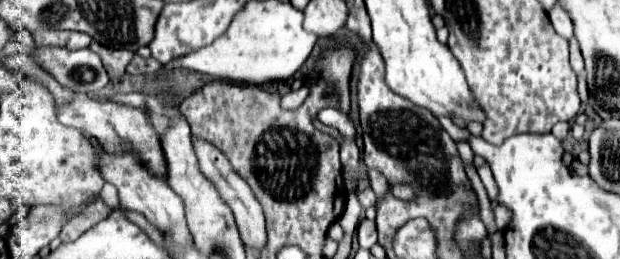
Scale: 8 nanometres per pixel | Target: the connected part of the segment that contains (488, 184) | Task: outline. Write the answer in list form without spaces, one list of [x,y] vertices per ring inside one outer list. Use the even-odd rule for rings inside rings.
[[[486,161],[480,167],[478,167],[477,173],[480,179],[482,179],[482,183],[484,183],[486,191],[488,191],[488,197],[494,201],[494,199],[496,199],[496,195],[498,195],[498,187],[496,187],[496,183],[494,183],[494,177],[492,177],[492,169],[490,169],[490,163]]]

